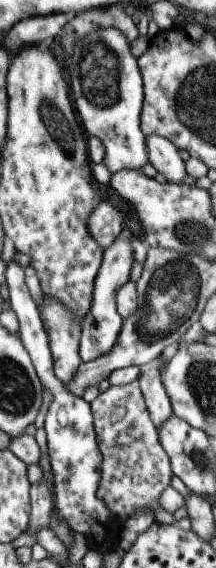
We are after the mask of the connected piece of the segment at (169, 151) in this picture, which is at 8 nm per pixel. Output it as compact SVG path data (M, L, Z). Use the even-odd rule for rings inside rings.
M157 134L146 135L144 142L148 162L156 173L161 173L167 182L181 183L186 173L178 149L169 140Z

